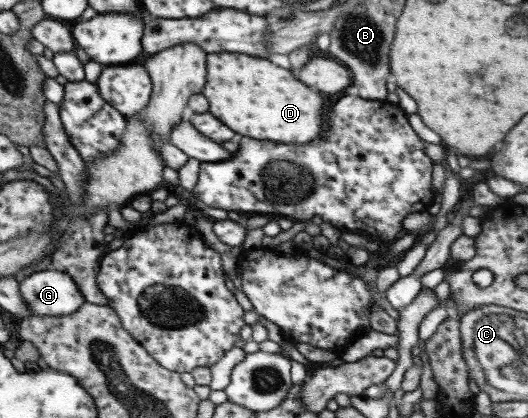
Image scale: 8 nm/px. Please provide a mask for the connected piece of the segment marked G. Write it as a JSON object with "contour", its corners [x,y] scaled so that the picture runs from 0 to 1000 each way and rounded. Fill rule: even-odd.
{"contour":[[[95,639],[47,660],[32,687],[59,756],[136,751],[161,720],[133,660]]]}

